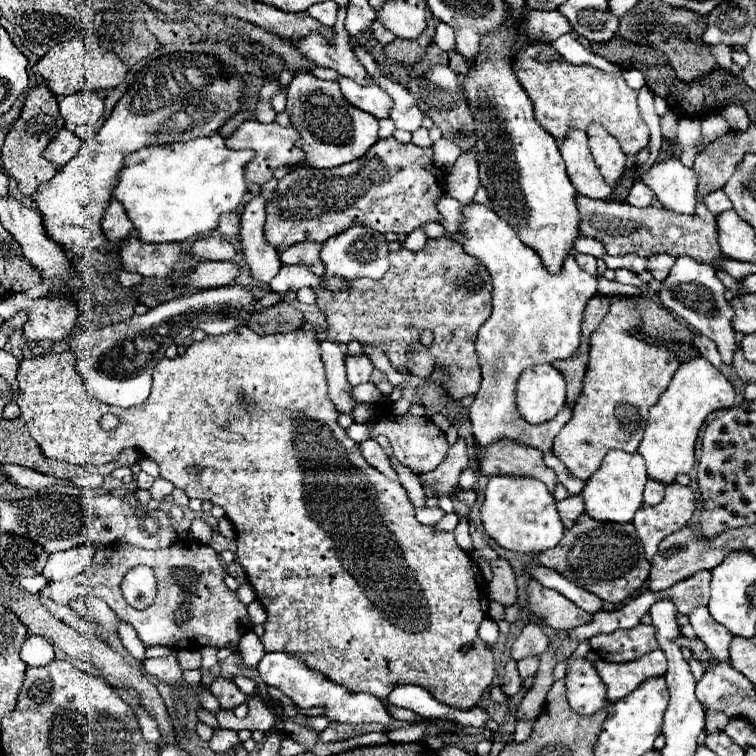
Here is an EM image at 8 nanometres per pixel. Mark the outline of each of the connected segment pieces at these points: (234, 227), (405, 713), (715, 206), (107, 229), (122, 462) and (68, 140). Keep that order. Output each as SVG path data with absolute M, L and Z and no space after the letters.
M232 212L232 214L222 214L220 216L220 224L218 224L218 232L222 236L238 236L240 234L240 214Z
M388 706L388 712L396 718L396 720L404 720L404 722L424 722L424 718L408 708L394 708L394 706Z
M718 190L718 192L712 192L704 198L704 204L708 206L708 210L714 214L714 216L720 216L724 210L730 210L732 208L732 202L728 200L728 196Z
M110 200L108 208L104 212L102 230L104 230L106 238L114 244L120 244L120 240L124 240L132 232L132 220L128 220L124 206L118 200Z
M126 448L124 452L120 452L120 456L108 464L108 474L120 466L132 466L138 460L138 452L134 448Z
M62 130L54 140L52 144L48 144L48 148L44 150L44 156L54 164L54 166L64 166L68 160L72 160L76 156L76 152L80 150L82 146L82 140L70 132L70 130Z

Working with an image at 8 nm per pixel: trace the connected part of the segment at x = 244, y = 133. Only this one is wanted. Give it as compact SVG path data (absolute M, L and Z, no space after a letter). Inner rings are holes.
M246 120L244 124L238 126L238 130L228 136L228 148L236 148L236 150L244 150L244 148L250 148L256 152L254 160L248 164L246 168L246 180L248 182L254 182L258 186L266 184L268 180L274 178L274 170L276 168L282 168L282 166L304 166L306 164L306 156L304 152L296 146L296 142L300 140L300 132L296 132L294 126L280 126L276 122L270 122L270 124L262 124L258 120Z

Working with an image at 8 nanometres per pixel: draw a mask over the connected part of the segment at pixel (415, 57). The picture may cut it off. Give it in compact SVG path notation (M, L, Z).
M428 16L428 28L424 30L424 34L416 40L404 40L404 38L396 38L392 44L388 44L384 48L386 56L390 60L396 60L398 64L406 64L406 66L414 66L418 62L424 60L426 56L426 48L430 46L432 42L432 36L434 36L434 28L436 28L436 22L432 16Z

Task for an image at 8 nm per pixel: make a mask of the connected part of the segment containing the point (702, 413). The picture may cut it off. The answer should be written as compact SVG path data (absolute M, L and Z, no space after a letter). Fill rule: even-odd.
M698 356L684 362L672 376L666 392L650 408L648 426L638 448L638 452L646 460L648 476L668 484L674 482L676 474L688 474L694 466L694 442L706 416L710 412L730 408L734 404L734 398L736 392L728 378L720 370L716 370L706 358Z

